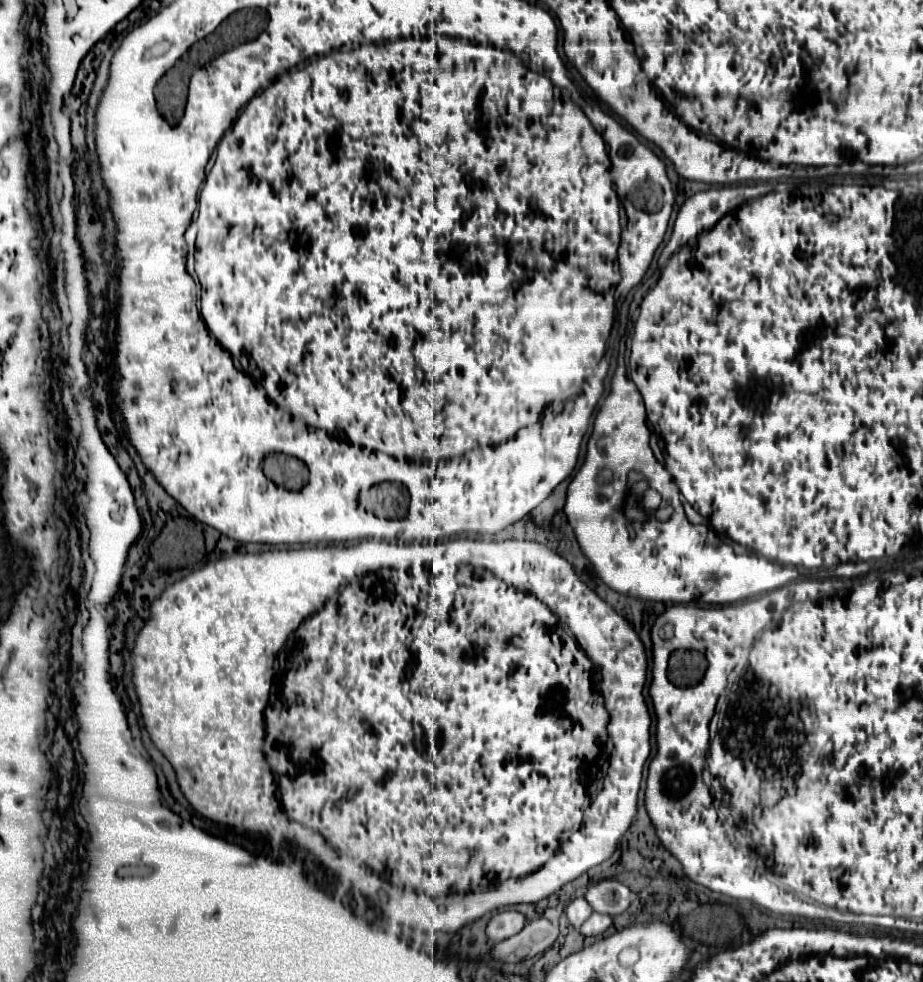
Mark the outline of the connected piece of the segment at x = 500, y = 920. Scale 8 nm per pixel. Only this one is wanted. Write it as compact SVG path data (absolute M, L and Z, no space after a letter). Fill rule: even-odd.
M507 909L507 911L497 913L489 921L485 933L493 943L497 943L497 941L503 941L503 939L509 939L509 937L517 935L523 929L523 925L525 925L525 917L521 913L517 913L517 911Z

